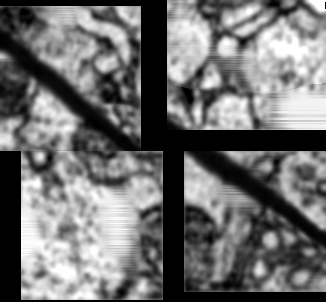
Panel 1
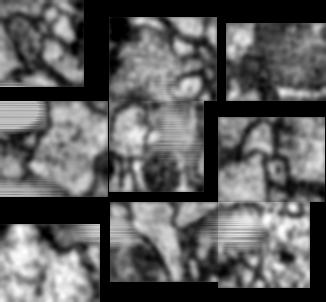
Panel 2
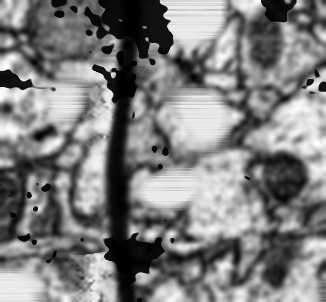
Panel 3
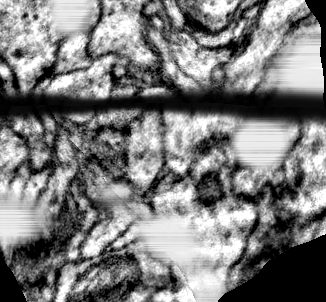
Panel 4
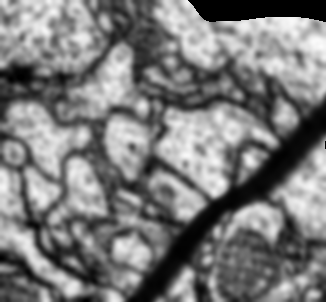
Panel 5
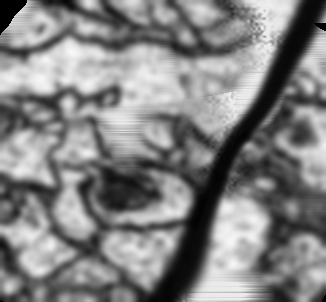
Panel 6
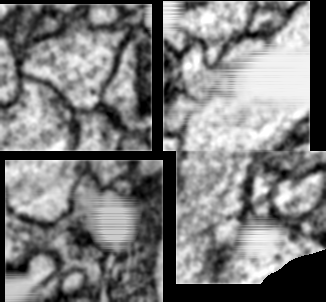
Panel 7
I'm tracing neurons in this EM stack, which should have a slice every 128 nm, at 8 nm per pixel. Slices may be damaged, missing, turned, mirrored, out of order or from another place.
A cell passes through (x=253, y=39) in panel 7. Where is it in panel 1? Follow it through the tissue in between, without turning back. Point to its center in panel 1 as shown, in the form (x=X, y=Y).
(x=212, y=79)

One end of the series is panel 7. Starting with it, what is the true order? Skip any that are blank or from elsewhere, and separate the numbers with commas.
7, 6, 5, 4, 3, 2, 1

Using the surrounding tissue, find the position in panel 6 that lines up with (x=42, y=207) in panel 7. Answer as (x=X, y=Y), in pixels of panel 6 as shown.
(x=231, y=222)

